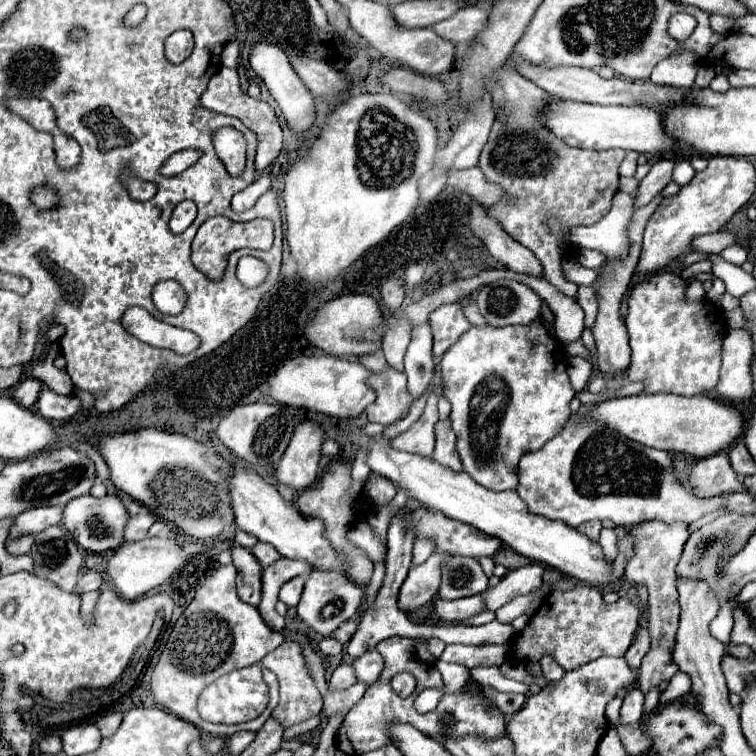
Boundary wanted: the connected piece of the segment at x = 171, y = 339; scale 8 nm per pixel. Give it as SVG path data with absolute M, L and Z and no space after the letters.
M129 308L123 314L123 326L139 340L157 348L169 348L177 354L189 354L199 346L199 338L195 334L183 328L165 324L153 318L143 308Z

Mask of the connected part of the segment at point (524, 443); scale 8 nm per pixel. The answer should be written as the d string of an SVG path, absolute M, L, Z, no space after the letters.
M539 318L537 322L533 322L529 326L505 326L505 328L493 328L493 326L475 328L473 326L469 332L463 334L463 338L459 338L459 342L455 342L455 346L451 346L443 354L443 360L441 360L439 368L441 368L441 374L443 374L443 394L451 402L451 424L453 424L453 430L457 434L457 452L461 456L463 470L475 482L479 482L481 486L485 486L489 490L495 490L495 492L515 490L517 488L517 464L519 464L519 458L523 454L527 454L527 452L539 450L545 442L549 442L553 436L557 436L561 432L561 428L565 426L565 422L569 420L569 416L571 416L569 402L575 396L575 390L573 390L573 386L569 382L567 364L565 364L565 356L563 354L565 354L565 350L563 350L561 342L553 334L553 324L543 322L543 318Z

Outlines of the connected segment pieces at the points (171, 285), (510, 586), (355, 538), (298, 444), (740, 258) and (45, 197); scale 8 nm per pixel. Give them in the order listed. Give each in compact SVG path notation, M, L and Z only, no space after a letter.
M165 280L154 287L152 300L159 311L178 315L183 312L183 306L187 302L187 294L183 292L183 286L179 282Z
M529 564L507 572L495 588L483 592L487 596L487 610L495 612L515 596L537 590L543 584L543 570L543 564Z
M357 524L347 532L347 540L353 546L359 546L367 558L371 558L371 562L383 560L385 558L385 544L381 544L381 540L373 534L369 524Z
M309 420L301 422L295 428L287 452L283 454L275 470L277 482L291 488L295 494L309 488L317 476L321 444L323 444L321 426Z
M733 244L733 246L727 246L727 248L721 252L721 256L723 256L727 262L731 262L731 264L741 266L741 264L747 260L747 250L745 250L743 246L739 246L739 244Z
M41 188L41 190L35 190L33 192L33 196L31 196L31 200L39 206L39 208L51 208L51 206L55 206L57 204L57 198L55 198L55 194L51 192L51 190L47 190L47 188Z

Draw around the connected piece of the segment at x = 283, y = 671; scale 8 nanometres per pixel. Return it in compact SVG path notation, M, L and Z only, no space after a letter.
M281 644L279 648L275 648L271 654L267 654L263 658L263 662L259 664L259 668L269 668L271 672L275 672L277 680L279 680L279 704L277 708L273 710L273 716L285 726L293 726L297 722L303 722L307 718L311 718L313 714L319 714L321 708L323 708L323 700L321 700L321 694L319 690L315 688L309 672L307 672L307 666L305 666L305 660L301 656L301 650L297 644Z

